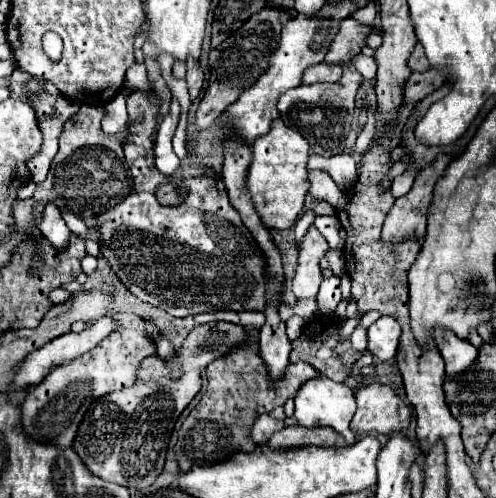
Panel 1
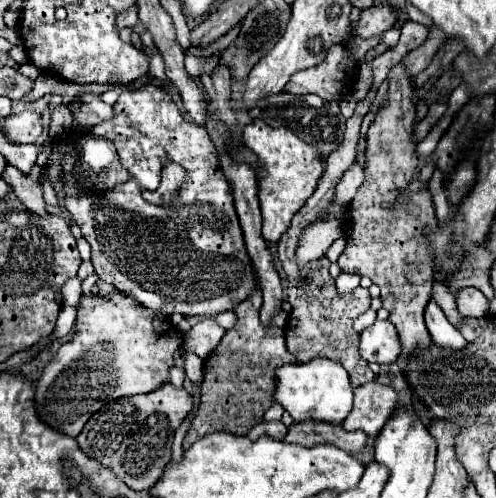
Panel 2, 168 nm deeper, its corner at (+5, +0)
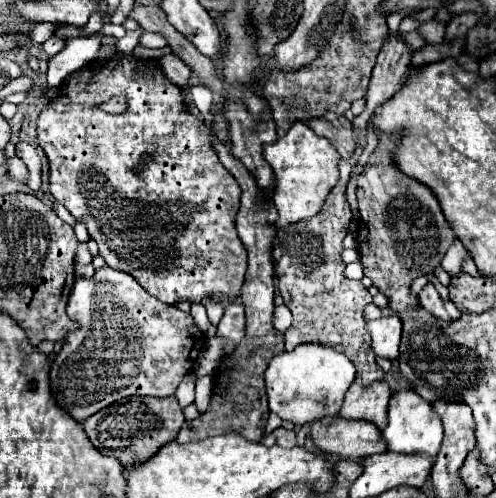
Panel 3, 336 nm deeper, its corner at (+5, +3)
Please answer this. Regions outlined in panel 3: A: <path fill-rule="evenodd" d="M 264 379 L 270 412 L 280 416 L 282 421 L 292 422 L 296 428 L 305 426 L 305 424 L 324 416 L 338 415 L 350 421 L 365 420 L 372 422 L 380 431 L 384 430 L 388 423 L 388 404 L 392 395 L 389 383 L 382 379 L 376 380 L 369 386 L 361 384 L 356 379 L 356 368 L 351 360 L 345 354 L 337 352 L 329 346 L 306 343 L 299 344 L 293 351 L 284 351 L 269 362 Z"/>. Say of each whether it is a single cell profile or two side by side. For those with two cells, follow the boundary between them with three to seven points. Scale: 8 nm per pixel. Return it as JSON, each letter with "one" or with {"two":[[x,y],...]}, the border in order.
{"A":{"two":[[356,380],[344,393],[339,410],[340,414]]}}

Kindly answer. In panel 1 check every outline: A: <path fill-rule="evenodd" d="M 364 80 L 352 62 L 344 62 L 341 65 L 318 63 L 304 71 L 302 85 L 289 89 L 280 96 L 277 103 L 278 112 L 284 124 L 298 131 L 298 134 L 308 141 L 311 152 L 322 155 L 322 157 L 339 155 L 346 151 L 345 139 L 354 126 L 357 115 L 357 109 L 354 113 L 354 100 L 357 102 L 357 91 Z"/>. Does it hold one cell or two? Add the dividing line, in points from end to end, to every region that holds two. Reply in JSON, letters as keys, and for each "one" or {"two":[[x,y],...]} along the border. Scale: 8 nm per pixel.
{"A":{"two":[[341,65],[342,72],[335,81],[302,84]]}}

